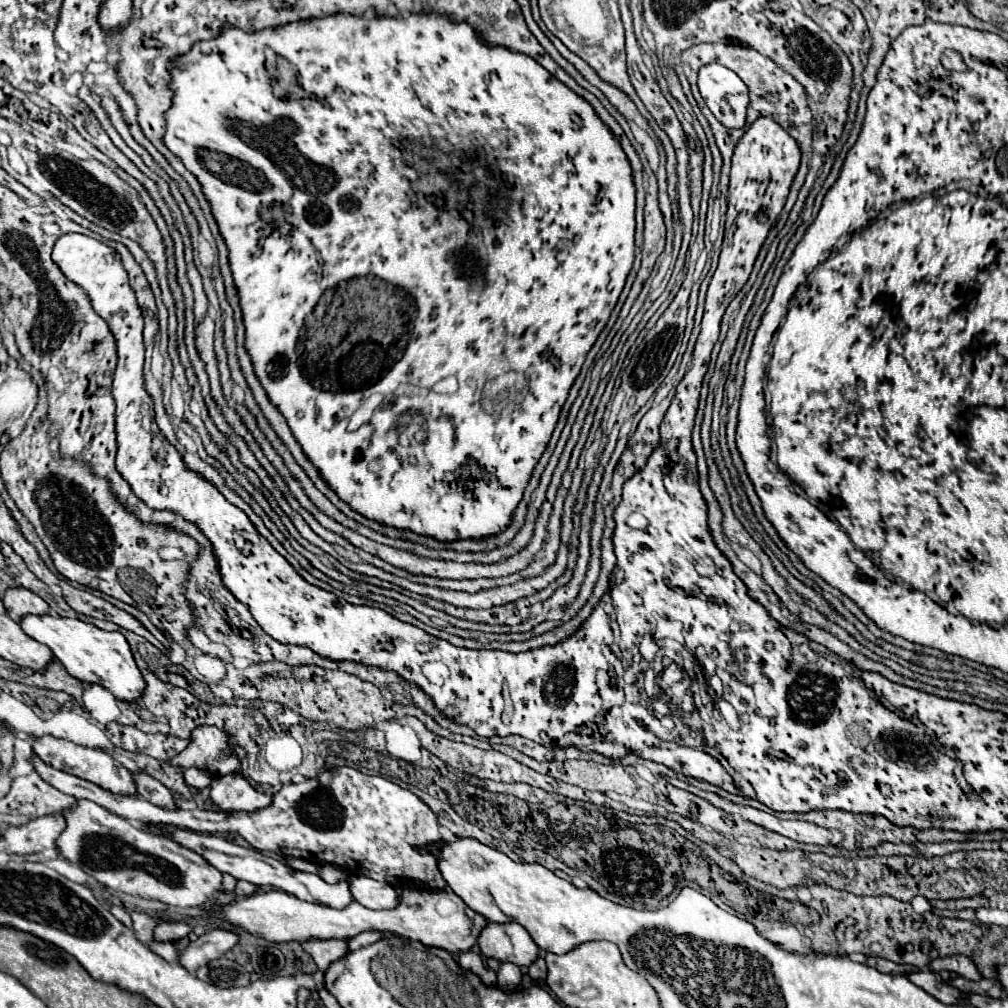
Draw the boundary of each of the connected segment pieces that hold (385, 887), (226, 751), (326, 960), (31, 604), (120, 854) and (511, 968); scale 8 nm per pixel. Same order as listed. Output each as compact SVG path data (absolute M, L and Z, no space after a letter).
M351 876L349 880L351 880L353 898L367 908L375 908L375 910L395 908L399 902L401 888L391 886L389 882L379 882L369 876Z
M197 726L191 732L189 746L177 754L171 764L181 768L207 770L213 778L237 774L243 770L241 760L233 754L229 734L217 726Z
M305 940L301 942L301 948L309 952L315 964L319 966L319 970L325 972L333 960L339 960L341 956L345 956L345 952L349 950L347 942L349 940Z
M21 586L7 588L3 594L3 604L5 604L7 614L15 622L19 622L21 616L25 616L25 614L49 614L51 612L49 604L41 596L37 596L35 592L27 590L27 588L21 588Z
M79 800L77 808L65 810L65 820L67 828L57 840L61 854L115 890L173 906L199 908L221 888L221 872L201 854L175 842L169 832L165 836L145 832L89 800Z
M503 962L497 970L497 984L505 990L519 990L521 988L521 972L517 964Z

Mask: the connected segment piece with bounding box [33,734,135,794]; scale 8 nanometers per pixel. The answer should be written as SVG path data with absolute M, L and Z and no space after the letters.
M39 736L35 738L33 742L33 752L49 766L57 768L57 770L63 770L63 772L69 772L73 776L79 776L83 780L89 780L109 792L117 792L117 794L135 794L135 784L133 784L133 776L131 772L121 764L117 762L111 754L103 752L103 750L95 750L95 748L87 748L87 746L79 746L75 742L69 742L69 740L63 740L63 738L55 738L55 736Z

